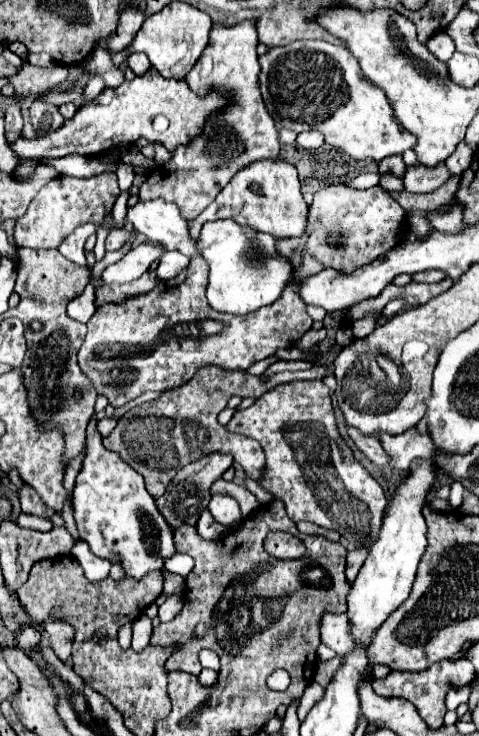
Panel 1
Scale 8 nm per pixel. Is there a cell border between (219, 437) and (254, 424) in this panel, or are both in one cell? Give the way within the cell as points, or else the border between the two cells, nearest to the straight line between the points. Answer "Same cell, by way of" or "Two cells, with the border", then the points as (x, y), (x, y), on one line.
Two cells, with the border (227, 426), (230, 432), (249, 436), (262, 445), (266, 455), (267, 466), (259, 483)

